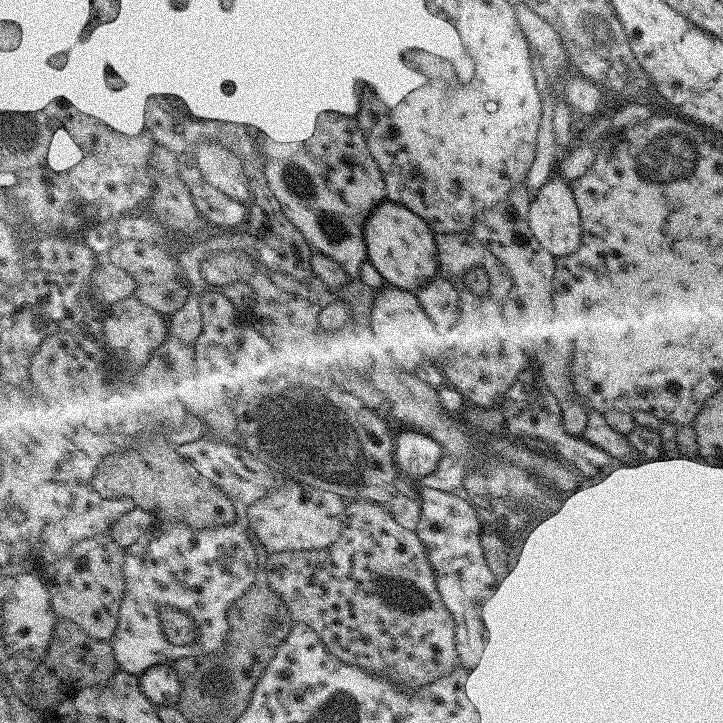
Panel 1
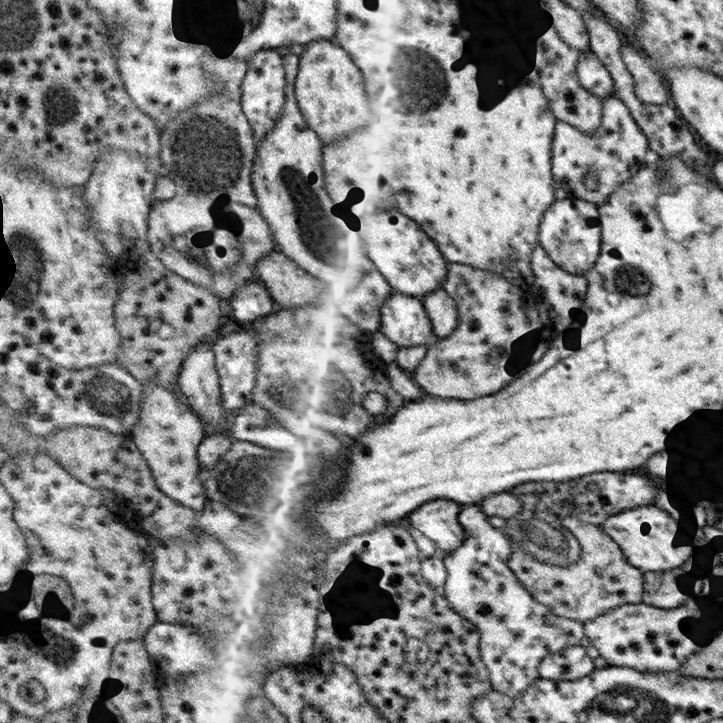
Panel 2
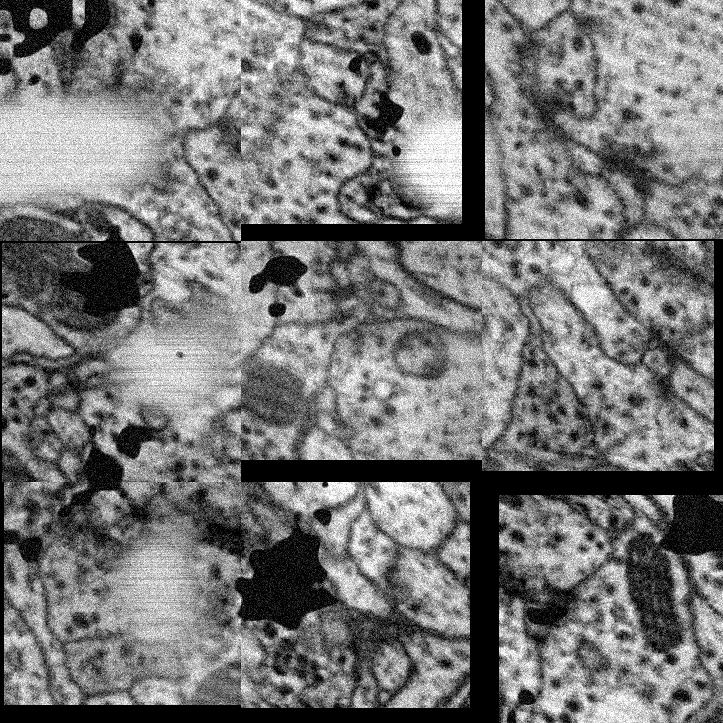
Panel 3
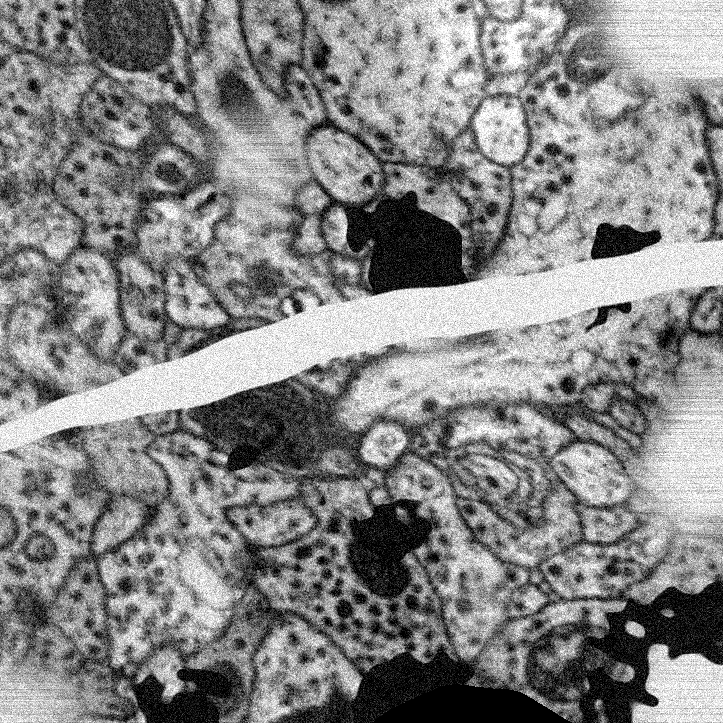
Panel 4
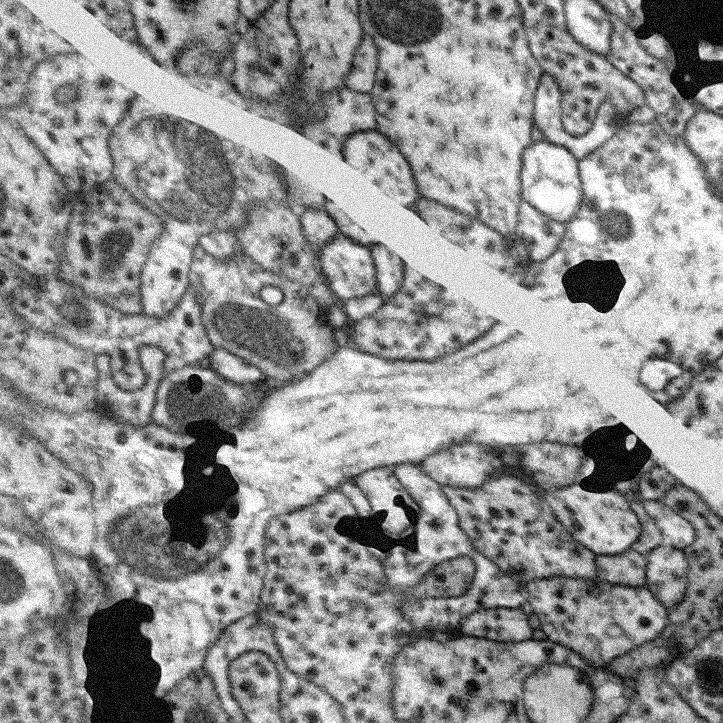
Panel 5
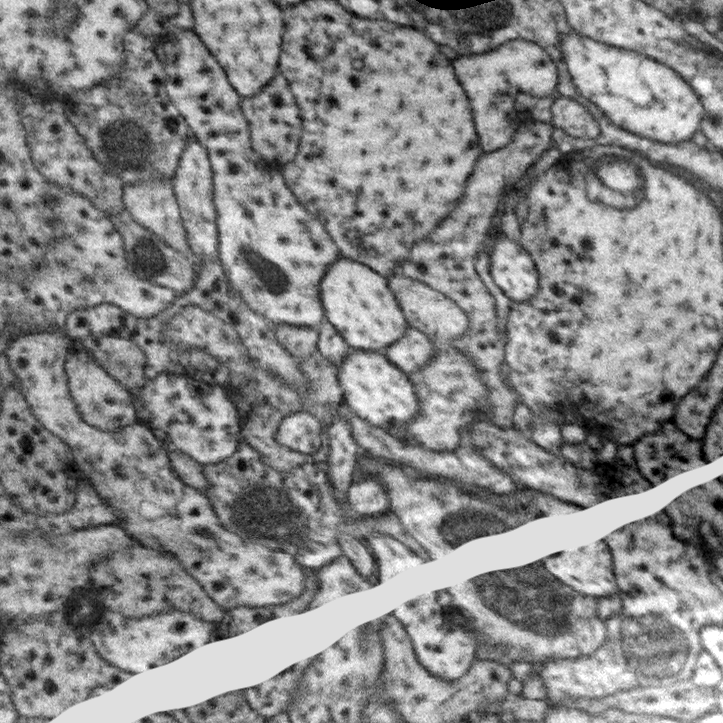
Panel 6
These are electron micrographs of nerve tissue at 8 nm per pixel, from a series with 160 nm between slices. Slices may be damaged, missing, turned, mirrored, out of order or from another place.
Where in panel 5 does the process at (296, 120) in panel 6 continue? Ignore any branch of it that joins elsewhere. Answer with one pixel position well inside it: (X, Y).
(363, 78)

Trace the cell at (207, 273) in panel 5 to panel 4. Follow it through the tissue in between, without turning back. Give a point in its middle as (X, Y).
(254, 248)

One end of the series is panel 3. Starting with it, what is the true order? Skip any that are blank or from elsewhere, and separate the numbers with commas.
3, 6, 1, 4, 2, 5

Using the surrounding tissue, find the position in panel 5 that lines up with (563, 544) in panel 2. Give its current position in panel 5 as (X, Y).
(508, 511)

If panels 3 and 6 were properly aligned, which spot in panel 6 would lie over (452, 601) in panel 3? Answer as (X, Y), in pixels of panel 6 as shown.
(419, 414)

